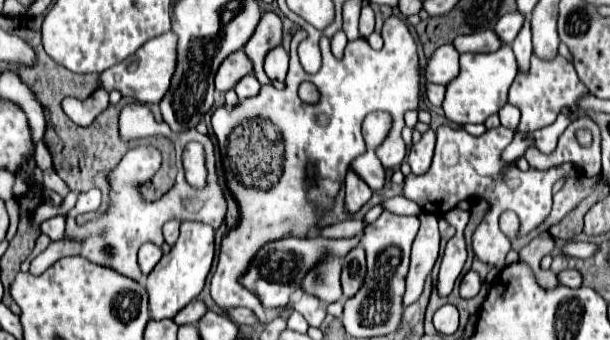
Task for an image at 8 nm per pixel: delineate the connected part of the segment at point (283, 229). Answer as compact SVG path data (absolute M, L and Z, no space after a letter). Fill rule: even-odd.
M390 16L382 28L384 48L380 52L372 50L364 38L352 40L346 46L346 54L342 60L336 60L330 52L330 42L326 36L320 38L320 52L322 52L322 68L316 74L304 72L296 48L300 40L306 38L306 30L298 28L292 36L290 46L290 72L286 76L284 90L274 88L272 84L264 84L260 94L254 98L246 98L238 102L234 108L220 106L212 112L211 125L221 147L228 145L228 136L238 126L238 122L254 120L254 116L268 118L274 122L284 138L284 172L280 182L262 192L256 188L244 188L238 180L236 171L230 169L227 162L223 162L226 170L226 185L232 198L238 204L238 226L232 228L220 244L218 266L212 276L210 294L212 300L220 308L244 306L250 308L257 316L258 324L265 324L264 308L258 297L240 284L240 276L246 274L250 262L258 254L258 250L272 242L286 236L308 236L308 230L318 224L320 216L332 210L334 200L342 188L346 170L350 168L352 160L366 152L366 142L362 136L362 122L370 112L382 110L392 114L392 128L384 142L376 148L376 156L384 162L386 168L400 166L406 156L406 146L400 136L404 128L404 114L408 110L418 108L420 100L420 86L418 86L418 54L416 42L410 36L404 20ZM310 80L320 90L318 104L304 104L298 98L300 82Z

